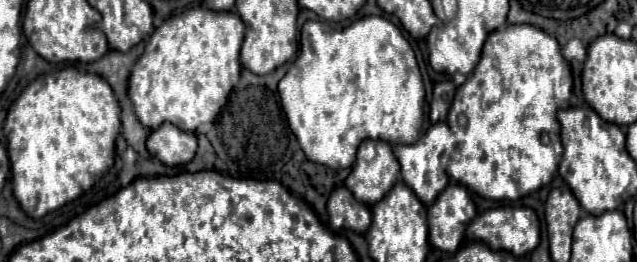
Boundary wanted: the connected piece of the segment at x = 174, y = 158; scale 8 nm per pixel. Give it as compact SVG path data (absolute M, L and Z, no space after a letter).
M162 124L162 128L154 130L146 146L148 146L148 152L160 162L164 162L166 166L188 164L198 150L196 134L182 132L174 124Z

